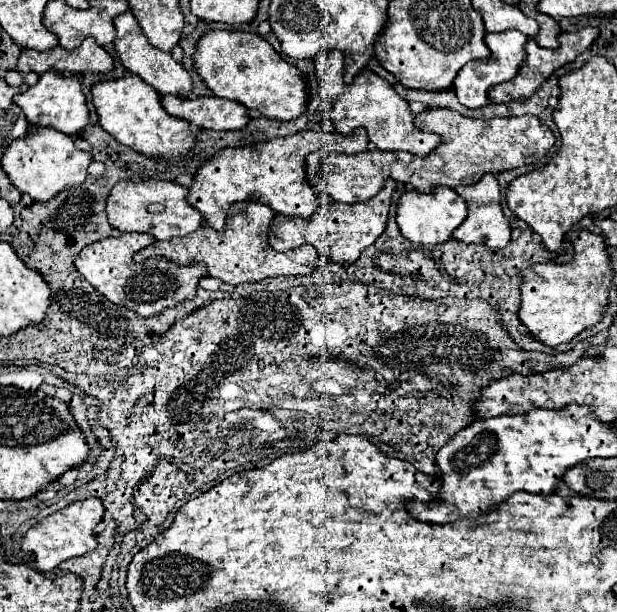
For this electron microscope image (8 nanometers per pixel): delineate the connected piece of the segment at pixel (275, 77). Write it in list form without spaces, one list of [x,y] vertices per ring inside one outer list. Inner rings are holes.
[[[210,31],[196,47],[194,67],[204,79],[206,87],[214,91],[216,97],[238,101],[248,109],[256,109],[260,115],[290,121],[306,111],[308,95],[300,71],[286,63],[272,45],[256,33],[242,31]]]

